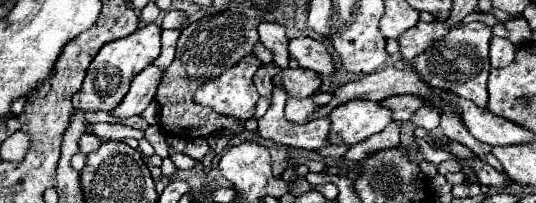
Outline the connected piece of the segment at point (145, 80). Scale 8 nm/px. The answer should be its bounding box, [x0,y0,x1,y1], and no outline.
[110,66,164,120]

